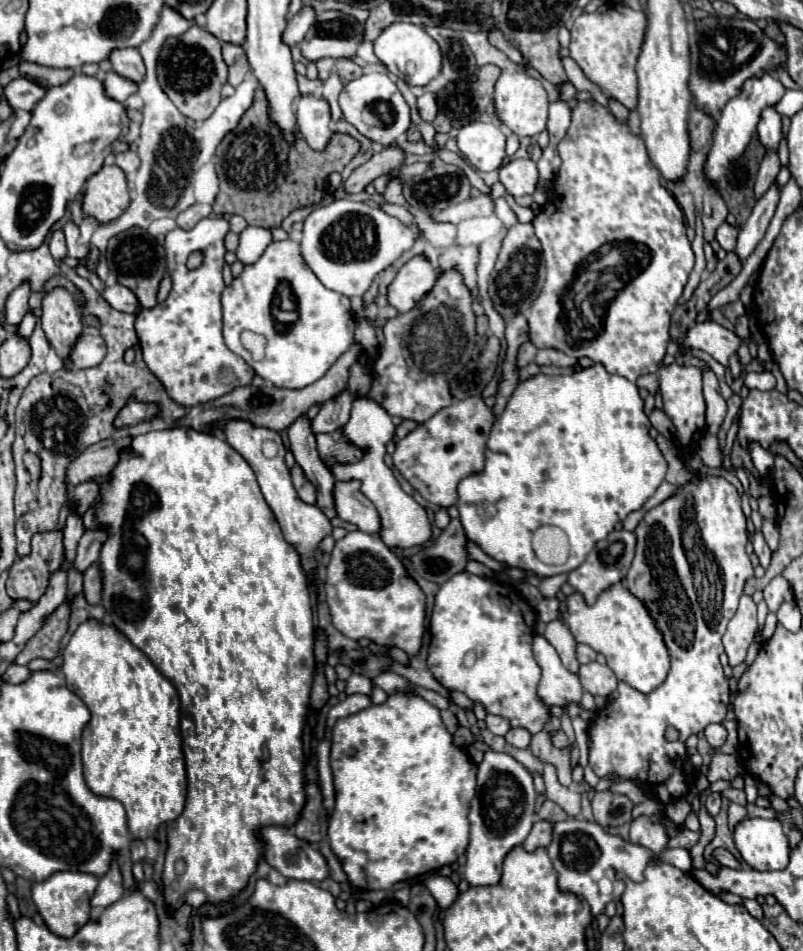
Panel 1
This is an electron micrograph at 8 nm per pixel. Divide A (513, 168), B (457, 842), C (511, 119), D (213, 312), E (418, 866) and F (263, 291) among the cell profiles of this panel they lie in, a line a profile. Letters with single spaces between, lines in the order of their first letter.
A
B E
C
D
F

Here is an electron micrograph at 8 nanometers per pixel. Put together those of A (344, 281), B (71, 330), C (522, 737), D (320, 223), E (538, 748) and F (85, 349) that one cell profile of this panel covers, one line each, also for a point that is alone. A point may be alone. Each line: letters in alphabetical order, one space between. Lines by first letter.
A D
B
C
E
F

